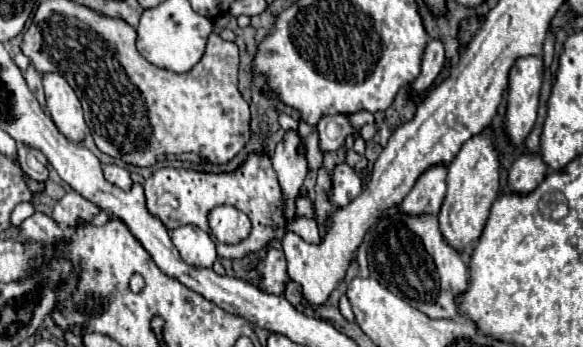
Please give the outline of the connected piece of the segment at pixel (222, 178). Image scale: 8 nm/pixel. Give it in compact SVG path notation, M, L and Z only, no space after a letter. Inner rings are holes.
M250 153L246 161L232 173L204 173L192 169L162 167L144 181L144 191L146 191L146 205L150 213L156 215L166 225L166 229L196 225L202 231L210 233L206 217L208 211L212 211L216 205L234 205L240 211L246 211L246 215L252 221L250 237L240 241L238 245L226 245L216 241L218 257L224 259L242 259L254 251L260 251L274 239L280 241L284 235L284 227L286 227L286 219L282 215L284 199L268 153Z

